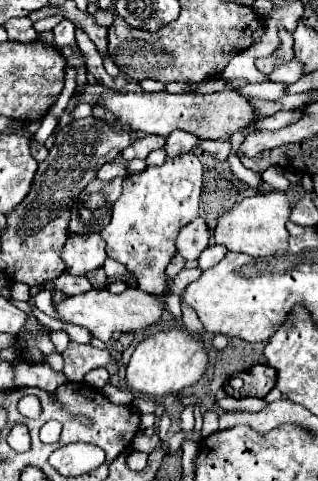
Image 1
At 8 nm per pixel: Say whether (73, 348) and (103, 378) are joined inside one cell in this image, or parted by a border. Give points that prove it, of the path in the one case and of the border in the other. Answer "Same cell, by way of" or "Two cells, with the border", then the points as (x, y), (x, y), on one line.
Two cells, with the border (83, 382), (83, 378), (86, 376), (86, 373), (88, 373), (88, 371), (93, 371), (99, 369), (100, 367), (106, 368)

